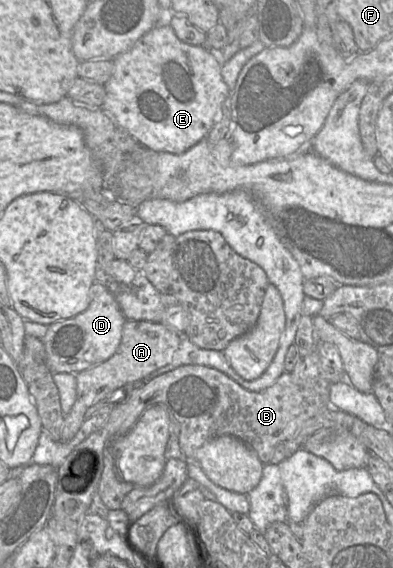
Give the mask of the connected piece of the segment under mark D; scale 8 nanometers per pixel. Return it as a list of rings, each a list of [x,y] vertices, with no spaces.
[[[94,282],[88,308],[74,317],[49,325],[41,339],[48,368],[53,373],[77,374],[108,360],[120,346],[126,320],[112,293],[103,284]]]

